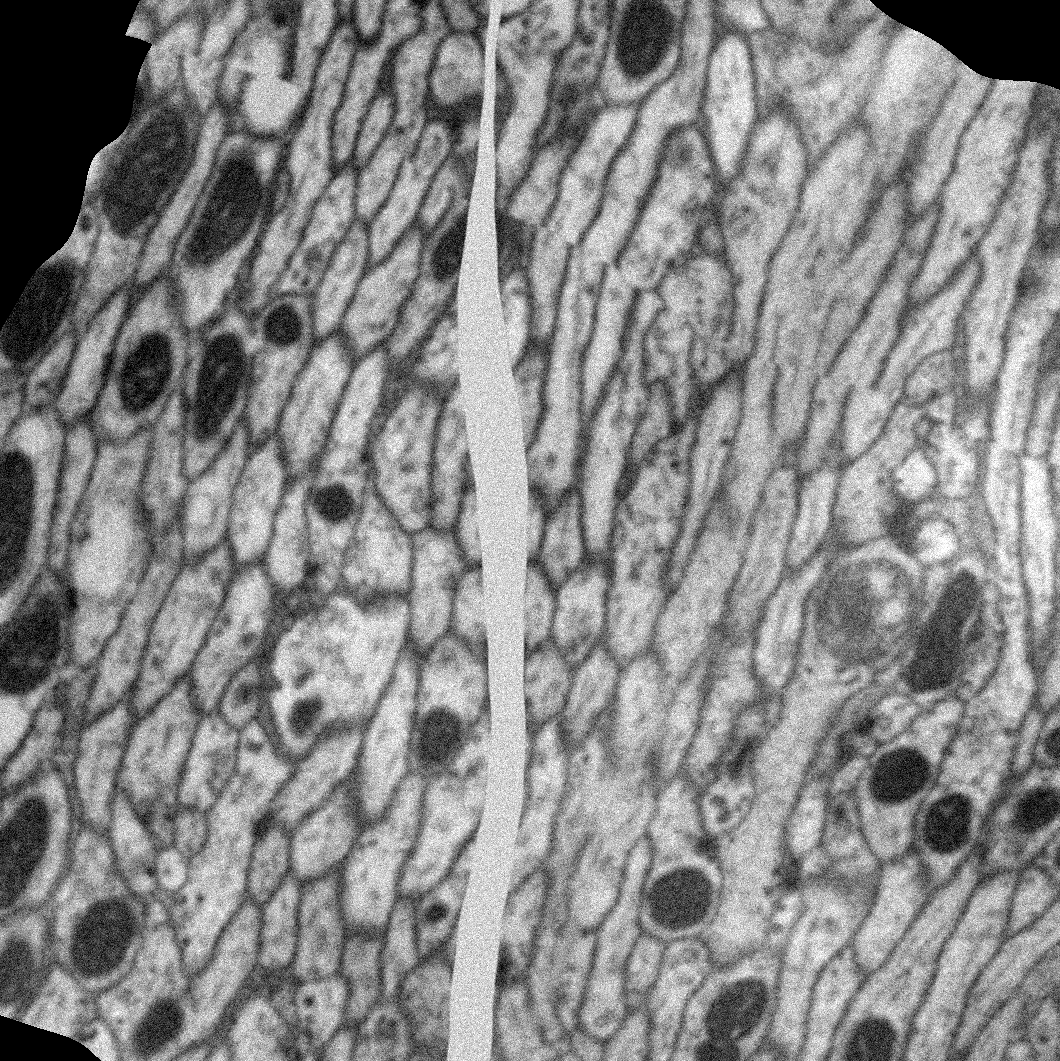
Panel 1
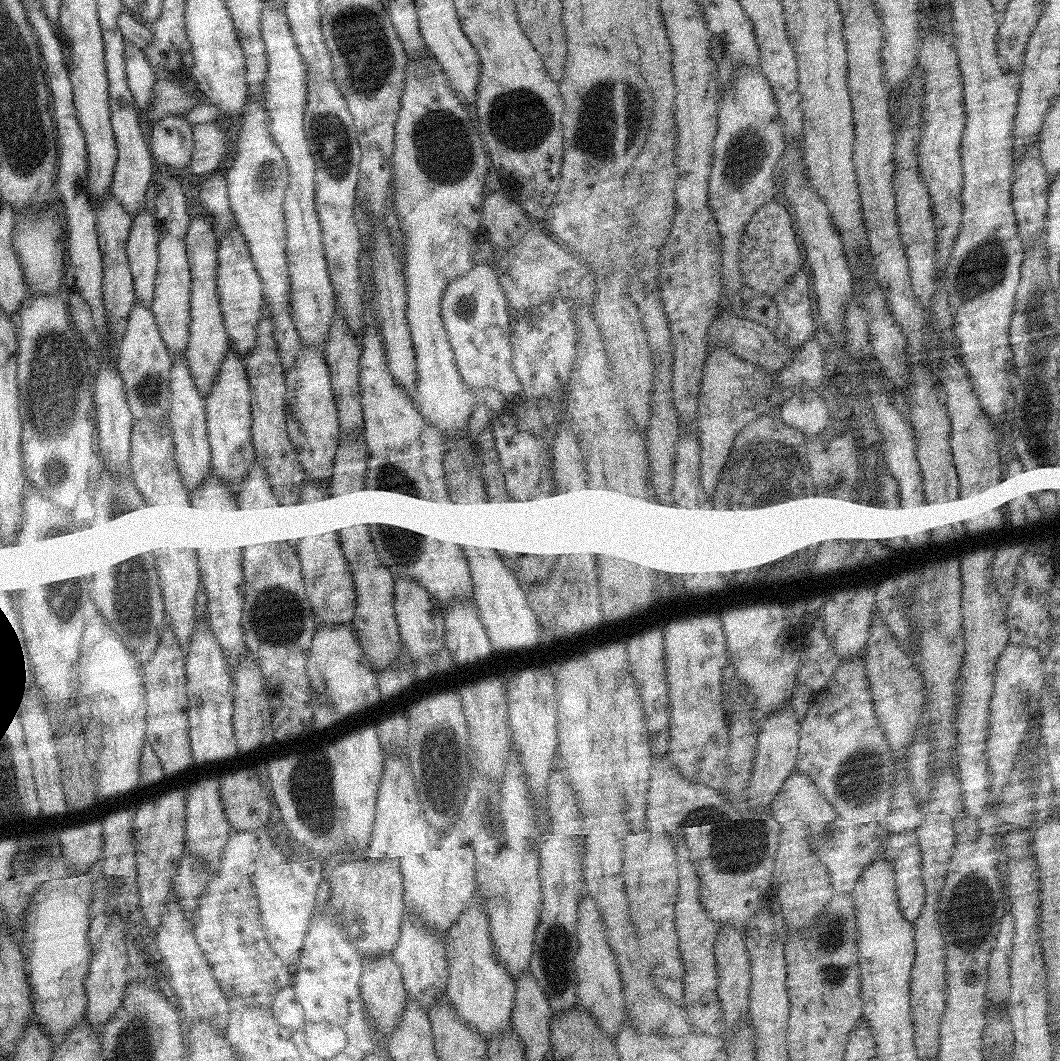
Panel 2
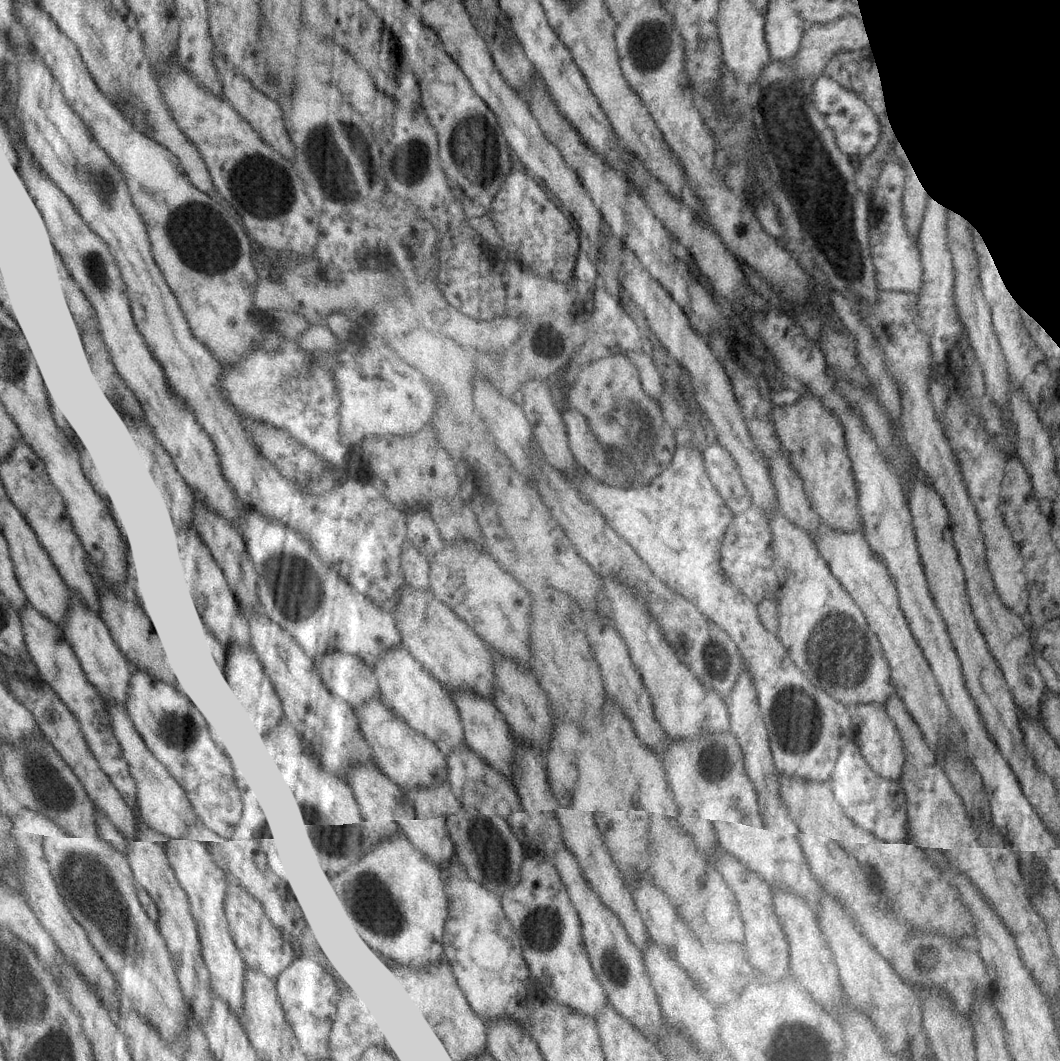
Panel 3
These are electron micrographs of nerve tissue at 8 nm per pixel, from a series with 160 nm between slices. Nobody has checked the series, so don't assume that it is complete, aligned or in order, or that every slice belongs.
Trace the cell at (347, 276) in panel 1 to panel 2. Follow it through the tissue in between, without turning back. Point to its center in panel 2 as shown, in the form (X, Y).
(187, 418)

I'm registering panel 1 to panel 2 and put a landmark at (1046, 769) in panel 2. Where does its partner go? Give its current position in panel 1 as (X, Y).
(1025, 974)

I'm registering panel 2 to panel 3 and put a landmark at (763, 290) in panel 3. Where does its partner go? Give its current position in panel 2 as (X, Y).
(954, 424)

